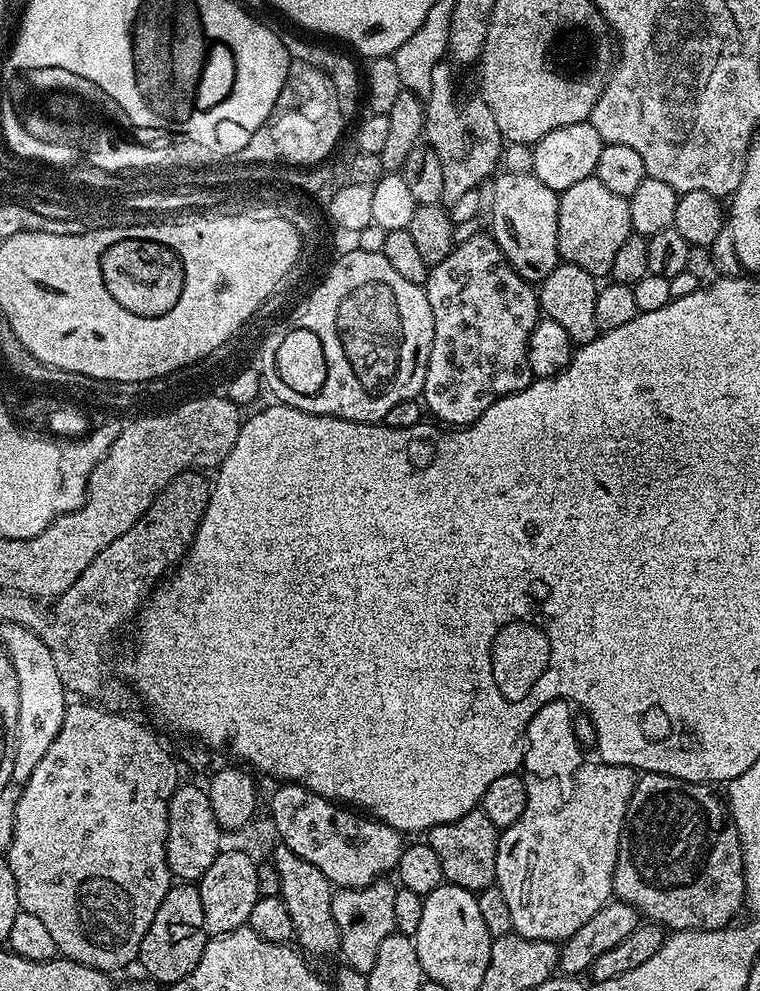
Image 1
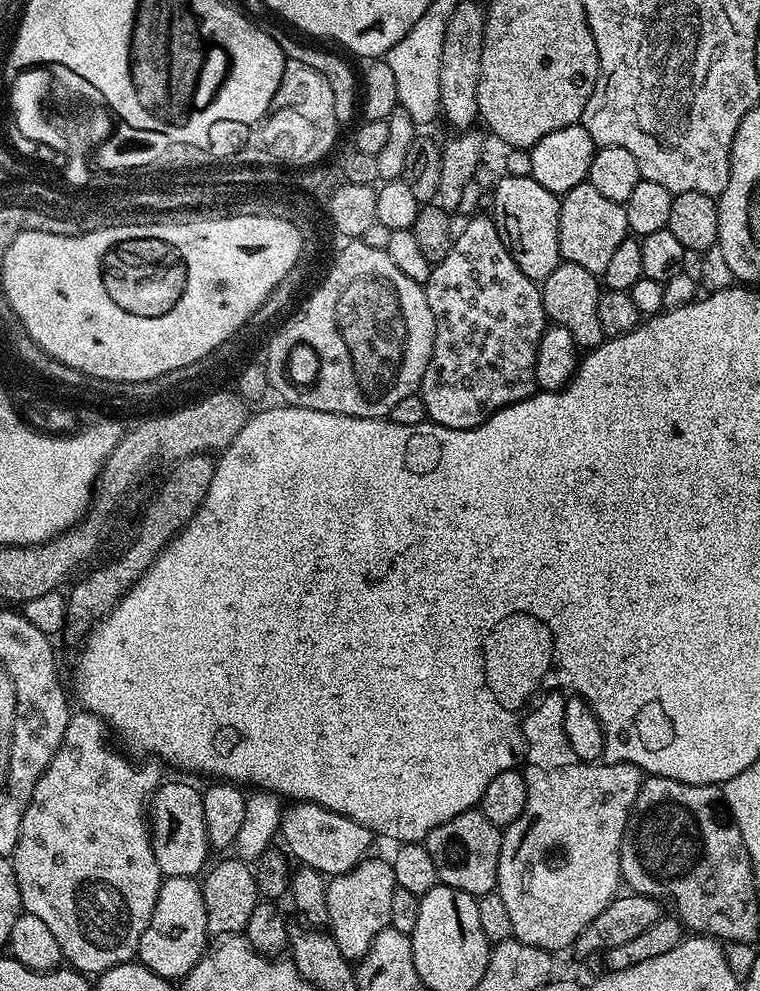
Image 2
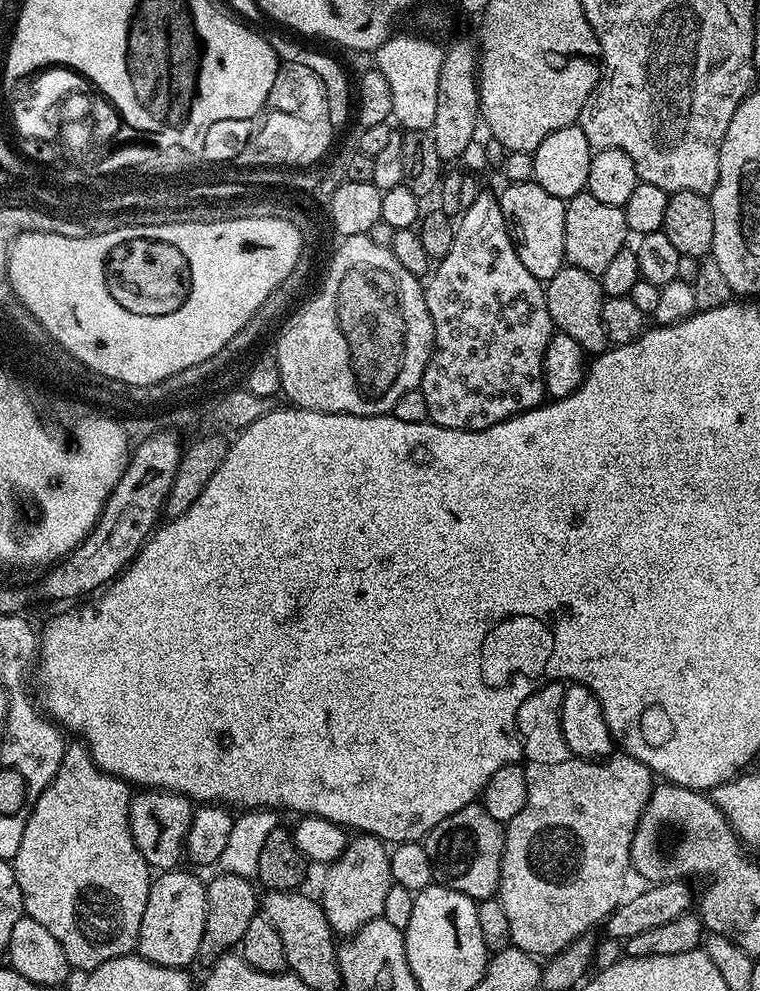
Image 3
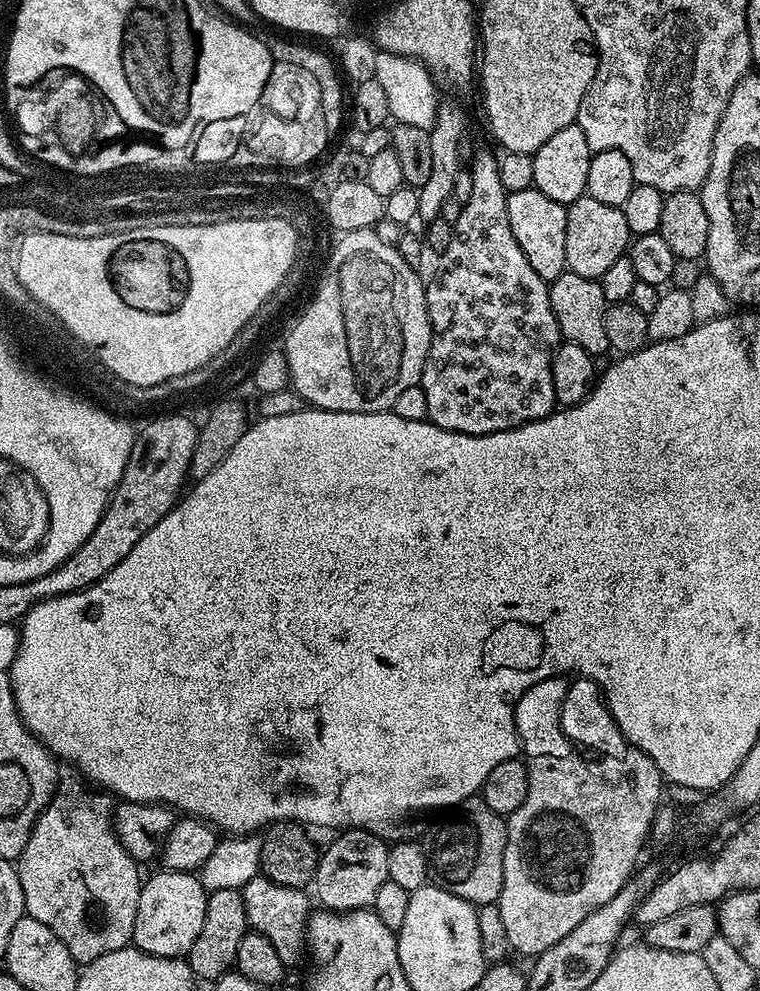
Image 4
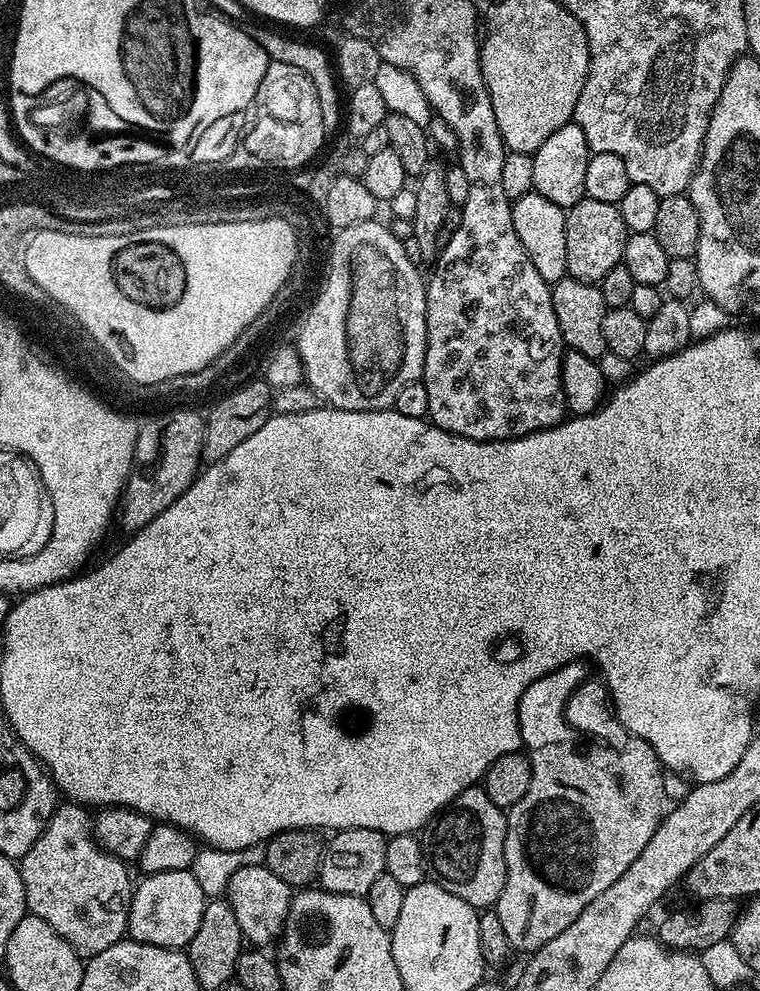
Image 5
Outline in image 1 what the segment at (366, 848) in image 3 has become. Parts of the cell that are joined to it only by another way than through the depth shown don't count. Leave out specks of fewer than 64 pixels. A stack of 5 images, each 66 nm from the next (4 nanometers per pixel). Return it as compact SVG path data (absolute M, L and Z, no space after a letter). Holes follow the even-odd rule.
M388 878L375 880L361 888L342 888L332 893L332 909L334 922L338 922L340 935L339 955L344 956L343 963L356 972L367 974L374 970L374 962L378 962L378 950L382 950L382 942L396 932L394 922L394 894L397 885Z

